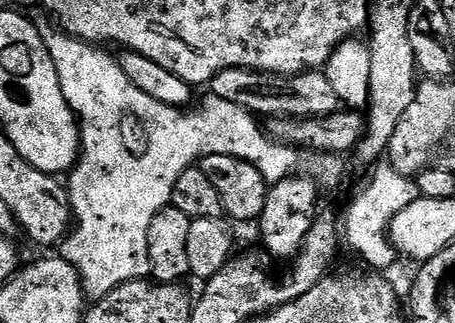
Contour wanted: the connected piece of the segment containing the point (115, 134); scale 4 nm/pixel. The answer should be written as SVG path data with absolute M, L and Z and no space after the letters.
M49 17L37 19L36 25L46 39L46 47L56 64L66 102L74 110L82 132L82 152L68 174L70 206L74 209L73 221L76 225L62 239L60 257L76 268L87 299L103 298L116 287L145 279L150 274L148 228L152 220L156 220L158 213L170 205L170 197L176 188L176 180L180 180L180 172L190 166L201 163L208 156L219 154L248 160L259 169L266 182L271 184L299 173L299 151L281 140L272 140L267 127L261 126L259 119L240 104L232 104L232 100L207 93L206 99L197 103L198 110L170 106L136 88L136 84L132 84L132 80L124 76L117 57L109 58L102 51L105 49L52 28Z

